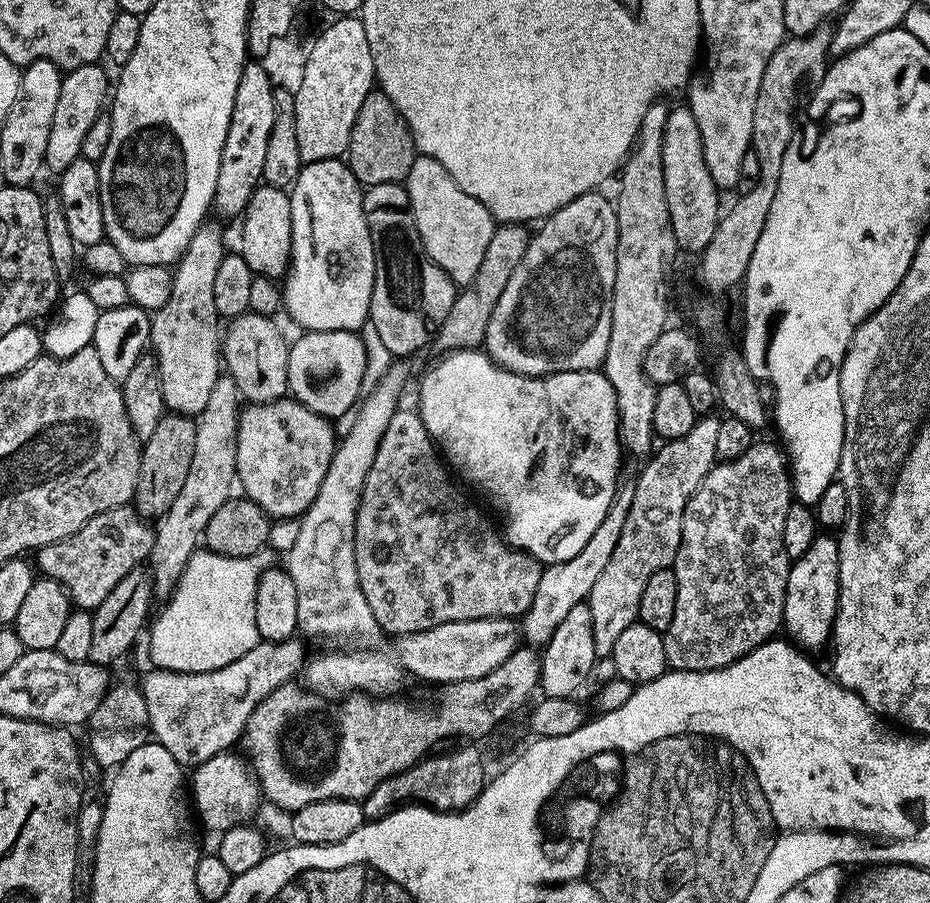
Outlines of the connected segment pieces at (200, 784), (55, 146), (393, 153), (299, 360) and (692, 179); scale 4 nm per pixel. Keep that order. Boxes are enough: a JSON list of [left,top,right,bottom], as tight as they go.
[[190,752,262,834],[44,62,110,174],[346,90,418,185],[288,330,368,417],[662,106,722,254]]

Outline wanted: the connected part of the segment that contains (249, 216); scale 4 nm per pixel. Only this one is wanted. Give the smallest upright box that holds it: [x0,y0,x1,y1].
[238,186,292,281]

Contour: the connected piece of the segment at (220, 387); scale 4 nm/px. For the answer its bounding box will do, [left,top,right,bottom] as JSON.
[150,374,242,601]

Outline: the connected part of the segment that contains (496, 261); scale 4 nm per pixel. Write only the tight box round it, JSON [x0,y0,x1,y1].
[432,224,531,354]

